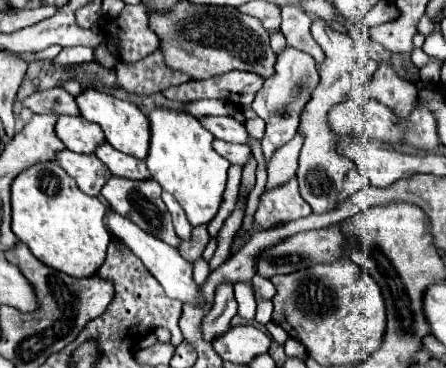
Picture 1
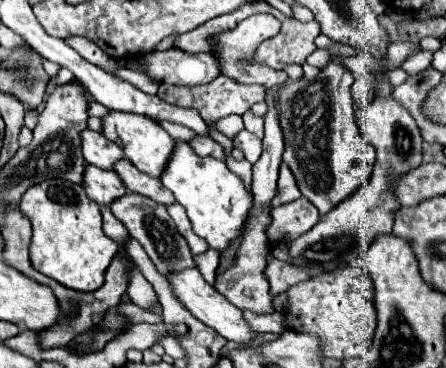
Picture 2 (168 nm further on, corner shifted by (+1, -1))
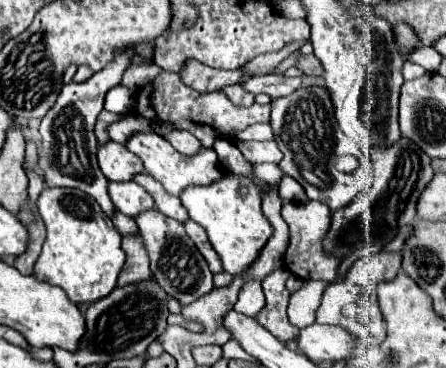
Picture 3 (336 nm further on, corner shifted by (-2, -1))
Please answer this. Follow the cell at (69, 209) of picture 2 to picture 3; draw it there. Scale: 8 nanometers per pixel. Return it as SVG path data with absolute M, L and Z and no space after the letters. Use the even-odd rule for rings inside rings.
M46 187L38 195L36 207L46 225L46 241L34 265L34 275L40 281L62 287L76 305L94 303L106 297L116 287L118 273L126 261L120 247L122 237L112 225L112 219L102 213L90 195L86 205L86 193L78 189Z

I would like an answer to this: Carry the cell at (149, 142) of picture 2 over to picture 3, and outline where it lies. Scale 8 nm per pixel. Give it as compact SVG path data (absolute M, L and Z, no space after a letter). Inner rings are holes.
M148 131L148 133L134 133L126 143L124 143L132 153L136 153L142 163L144 163L144 171L148 175L152 175L156 181L162 183L162 187L166 187L166 191L170 195L178 195L184 187L194 185L194 183L202 183L208 185L216 179L222 177L222 173L226 173L226 169L220 165L216 153L212 149L202 149L198 155L182 155L178 153L162 135Z

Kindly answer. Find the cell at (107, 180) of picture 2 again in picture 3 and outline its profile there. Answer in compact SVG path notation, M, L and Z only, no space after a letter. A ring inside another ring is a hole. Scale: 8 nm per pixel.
M110 181L108 195L110 195L116 211L120 211L128 217L134 217L134 215L154 207L152 197L146 191L142 191L142 187L136 185L134 181L126 181L126 183Z

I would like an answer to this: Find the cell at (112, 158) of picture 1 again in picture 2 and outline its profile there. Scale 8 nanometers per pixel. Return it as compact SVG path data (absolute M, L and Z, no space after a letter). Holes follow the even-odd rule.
M127 159L119 161L115 165L115 173L123 179L125 187L133 193L139 193L143 197L153 199L155 203L163 203L163 205L173 205L175 197L163 187L163 183L155 177L143 175L135 165L131 165Z

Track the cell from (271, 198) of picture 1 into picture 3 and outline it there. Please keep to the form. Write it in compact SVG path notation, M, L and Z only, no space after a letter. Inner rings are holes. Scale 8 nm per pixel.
M318 201L284 203L282 217L290 227L290 245L284 255L286 269L304 281L308 281L308 279L334 281L340 261L322 251L322 237L328 233L328 227L330 227L330 209Z

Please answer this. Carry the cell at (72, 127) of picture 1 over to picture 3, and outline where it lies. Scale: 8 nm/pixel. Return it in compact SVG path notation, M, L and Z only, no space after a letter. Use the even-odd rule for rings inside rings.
M116 141L98 145L98 165L110 181L130 181L132 175L144 171L142 161Z

